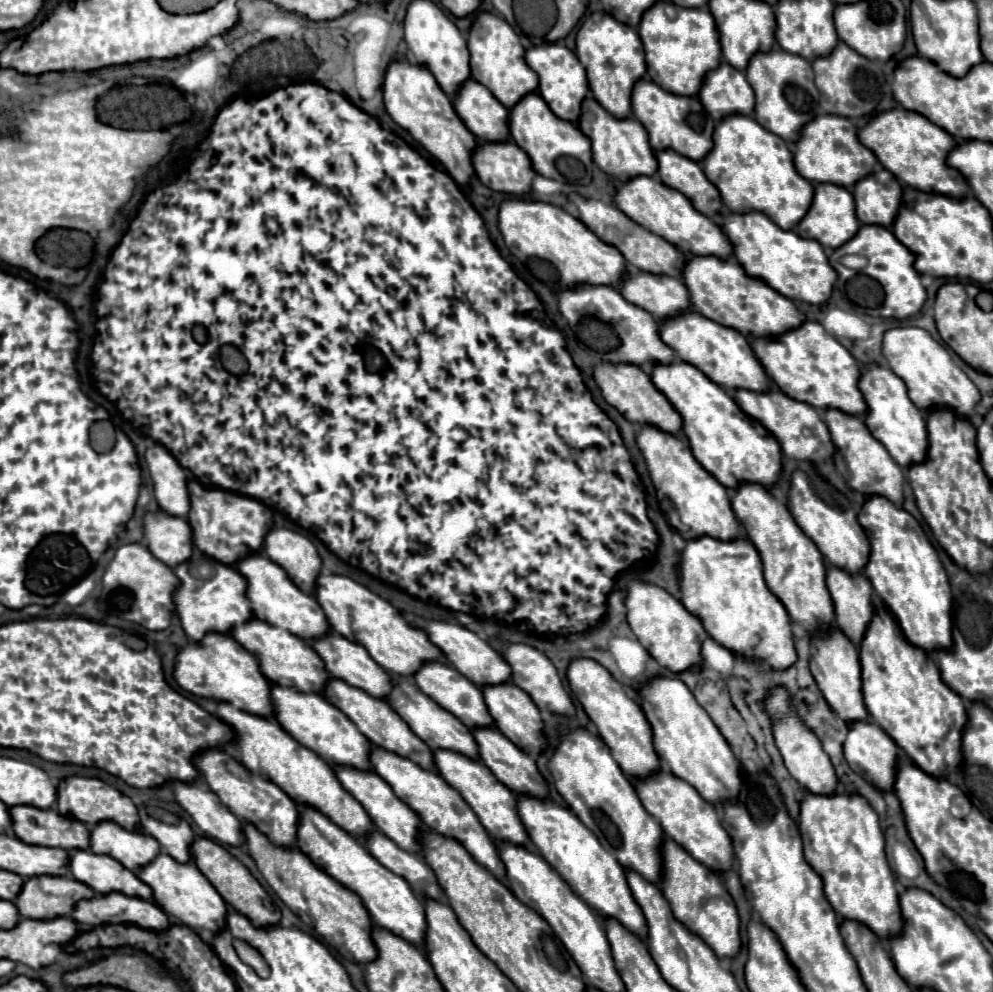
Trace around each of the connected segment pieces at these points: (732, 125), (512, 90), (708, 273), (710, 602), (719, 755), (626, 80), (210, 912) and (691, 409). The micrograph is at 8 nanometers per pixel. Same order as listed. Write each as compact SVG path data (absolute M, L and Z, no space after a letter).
M732 114L716 126L716 130L714 130L714 148L704 158L702 168L704 168L706 178L720 190L724 206L728 206L734 214L746 214L746 212L752 212L752 210L764 212L782 230L792 230L802 220L802 214L806 214L806 210L810 208L810 202L814 198L814 186L796 172L792 152L786 146L786 142L782 138L778 138L776 134L768 132L766 128L762 128L750 116Z
M482 12L478 16L478 22L484 34L480 34L478 28L468 34L472 78L476 82L482 82L482 86L486 86L494 94L494 98L498 98L506 108L510 108L514 106L514 102L518 102L518 98L522 98L522 94L532 94L538 88L538 74L534 74L530 66L526 66L524 46L504 18Z
M692 256L684 268L684 284L688 286L692 308L702 316L734 328L750 338L774 338L782 330L802 326L806 316L792 300L778 294L762 278L748 276L736 260L720 260L714 256Z
M710 536L690 540L682 550L680 590L686 610L702 622L710 638L730 652L762 662L772 670L786 670L798 660L790 616L768 590L760 554L748 540L722 542Z
M654 678L640 690L642 710L654 730L654 748L666 768L680 780L696 788L696 792L710 804L736 802L742 788L740 760L714 726L706 710L696 702L692 692L682 680Z
M594 12L588 16L576 36L576 54L582 66L586 68L590 90L614 118L630 116L630 94L634 82L646 74L646 60L642 50L642 40L638 38L638 30L630 28L618 20L614 20L606 12Z
M162 852L156 856L154 862L144 866L138 872L138 876L142 882L146 882L154 890L154 902L174 920L178 920L190 928L210 930L212 934L218 934L218 930L222 930L222 926L226 926L228 906L222 900L222 896L218 894L218 890L214 890L214 886L206 880L206 876L196 868L194 862L180 864Z
M672 362L668 366L658 364L652 372L654 386L672 402L672 406L680 412L684 418L684 434L690 442L690 448L694 452L694 458L710 472L718 482L730 490L738 486L738 482L758 482L760 486L770 488L782 474L782 448L778 446L778 440L754 418L744 414L740 406L734 402L734 398L724 392L718 384L708 380L698 368L694 368L688 362Z

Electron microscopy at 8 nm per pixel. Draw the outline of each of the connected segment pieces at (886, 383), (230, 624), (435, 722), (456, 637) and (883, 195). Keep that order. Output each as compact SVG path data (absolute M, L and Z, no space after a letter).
M872 364L866 366L860 378L860 392L868 404L868 412L864 416L864 424L872 432L872 436L884 444L890 456L902 466L910 468L912 464L920 464L926 460L928 450L928 434L926 434L926 420L924 412L920 412L906 394L906 384L888 368Z
M194 554L188 562L176 566L174 574L180 578L174 602L182 628L190 640L198 642L198 638L204 638L208 632L230 634L238 622L246 622L246 618L254 616L250 610L250 600L246 598L246 578L242 578L234 566L230 568L204 554Z
M394 676L394 688L392 688L388 702L406 720L406 724L412 728L412 732L416 736L420 736L432 750L452 750L452 752L468 756L472 760L478 758L478 744L474 742L474 734L470 734L470 728L464 726L458 718L454 718L454 714L450 714L448 710L442 710L432 698L422 694L416 686L408 684L404 678Z
M426 622L424 630L428 632L430 640L444 652L446 662L476 686L482 688L482 686L498 686L498 682L510 682L510 666L506 666L506 662L502 662L502 654L498 654L498 650L490 642L482 640L478 634L470 632L464 626L448 622Z
M878 166L870 176L854 186L856 214L862 224L890 228L902 200L902 186L886 168Z

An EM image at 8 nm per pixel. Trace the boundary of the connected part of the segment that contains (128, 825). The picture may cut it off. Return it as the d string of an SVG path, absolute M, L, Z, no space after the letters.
M70 776L70 778L62 780L58 786L58 810L60 810L60 814L72 816L72 818L76 818L84 824L90 824L90 826L96 826L98 822L110 820L126 830L140 830L138 810L136 810L134 802L98 778Z

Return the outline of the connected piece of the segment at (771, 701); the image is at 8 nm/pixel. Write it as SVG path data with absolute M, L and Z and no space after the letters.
M774 688L770 692L770 696L766 698L766 710L770 712L770 716L774 718L774 738L776 738L776 746L784 758L784 764L788 768L788 772L798 780L798 784L812 792L812 794L822 794L822 796L832 796L836 794L836 784L838 778L834 774L832 762L828 758L828 754L822 750L818 738L814 736L812 730L808 730L796 716L792 704L790 704L790 696L784 688Z

